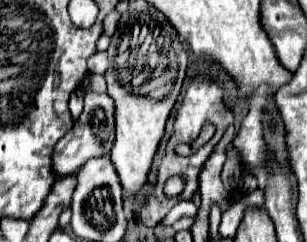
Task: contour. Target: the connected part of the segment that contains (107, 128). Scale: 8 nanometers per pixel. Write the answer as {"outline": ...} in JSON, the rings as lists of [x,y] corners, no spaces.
{"outline":[[[86,93],[82,115],[74,123],[72,131],[68,131],[68,135],[64,135],[64,139],[60,139],[60,143],[56,145],[56,151],[52,155],[52,165],[54,165],[56,175],[58,177],[72,175],[88,159],[108,155],[112,149],[112,143],[114,143],[114,103],[112,103],[112,99],[106,93],[102,93],[102,95]]]}

